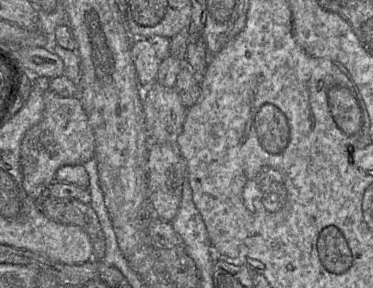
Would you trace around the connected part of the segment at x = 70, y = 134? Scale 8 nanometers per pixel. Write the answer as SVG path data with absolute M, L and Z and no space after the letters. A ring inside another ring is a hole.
M48 89L43 93L42 119L24 135L20 146L23 188L33 199L55 181L56 171L65 165L83 165L94 156L95 139L78 95L62 97Z

